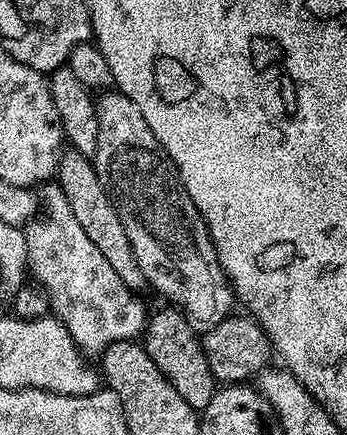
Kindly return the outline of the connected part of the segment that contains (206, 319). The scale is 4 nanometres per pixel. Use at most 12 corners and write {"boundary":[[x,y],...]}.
{"boundary":[[96,100],[94,169],[147,285],[195,332],[236,297],[144,114]]}

